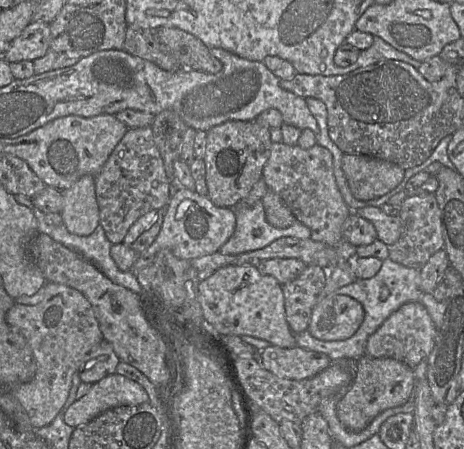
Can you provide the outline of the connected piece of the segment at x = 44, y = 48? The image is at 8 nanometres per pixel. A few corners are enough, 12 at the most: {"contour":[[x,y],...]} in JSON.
{"contour":[[32,21],[3,56],[34,61],[50,50],[50,23]]}

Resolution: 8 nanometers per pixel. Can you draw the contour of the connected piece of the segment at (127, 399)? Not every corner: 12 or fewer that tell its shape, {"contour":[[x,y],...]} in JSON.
{"contour":[[114,373],[66,411],[77,428],[112,408],[147,402],[140,384]]}

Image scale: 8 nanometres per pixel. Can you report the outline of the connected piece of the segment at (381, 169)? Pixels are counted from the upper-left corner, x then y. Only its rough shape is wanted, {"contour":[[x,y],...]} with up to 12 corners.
{"contour":[[343,154],[342,169],[358,200],[395,189],[395,163]]}

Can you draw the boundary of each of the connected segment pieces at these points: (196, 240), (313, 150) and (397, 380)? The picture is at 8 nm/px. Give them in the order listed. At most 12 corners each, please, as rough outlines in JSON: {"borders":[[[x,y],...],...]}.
{"borders":[[[179,186],[156,239],[131,270],[168,249],[185,260],[217,252],[233,235],[233,208]],[[272,143],[262,178],[310,238],[351,214],[331,152]],[[366,355],[336,405],[349,431],[404,406],[413,368]]]}

